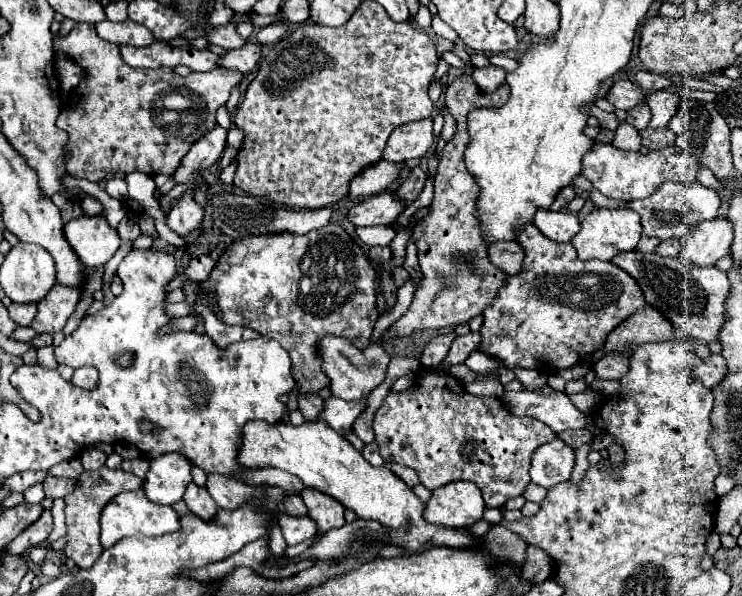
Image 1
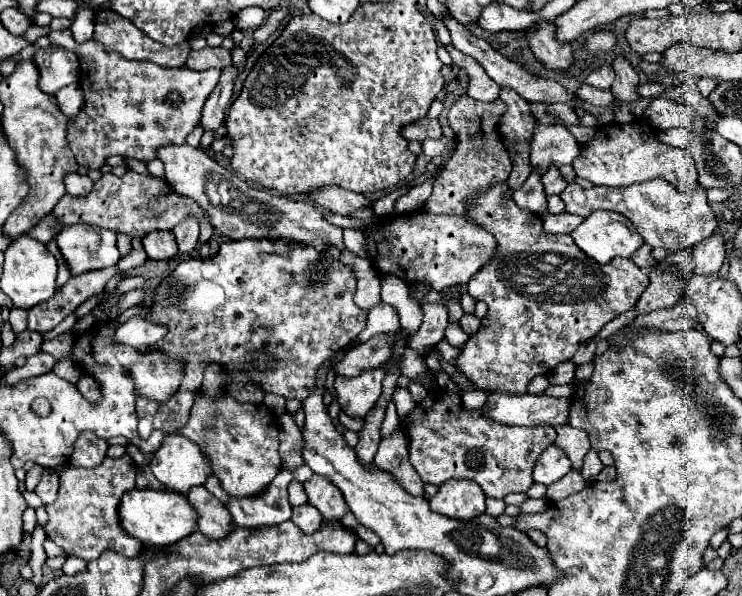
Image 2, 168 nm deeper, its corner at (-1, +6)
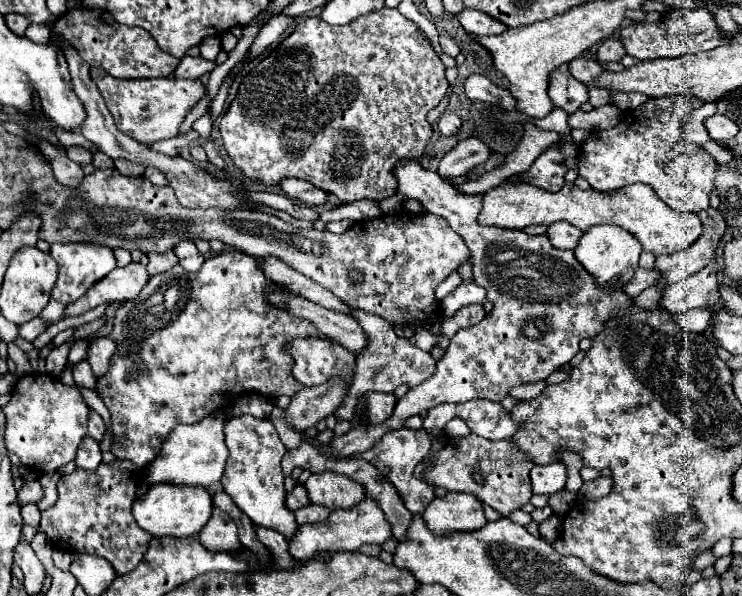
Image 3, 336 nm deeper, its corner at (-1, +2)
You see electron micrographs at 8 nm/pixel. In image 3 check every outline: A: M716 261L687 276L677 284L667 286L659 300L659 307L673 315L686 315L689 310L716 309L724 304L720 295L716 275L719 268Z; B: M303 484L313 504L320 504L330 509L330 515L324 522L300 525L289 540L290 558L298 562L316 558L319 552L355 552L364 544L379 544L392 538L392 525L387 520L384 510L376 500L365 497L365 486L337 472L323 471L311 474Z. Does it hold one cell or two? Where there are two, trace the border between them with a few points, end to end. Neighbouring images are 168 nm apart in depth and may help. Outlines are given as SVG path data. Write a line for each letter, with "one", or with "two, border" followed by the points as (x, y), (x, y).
A: one
B: two, border (365, 497), (352, 507), (334, 508), (331, 511)

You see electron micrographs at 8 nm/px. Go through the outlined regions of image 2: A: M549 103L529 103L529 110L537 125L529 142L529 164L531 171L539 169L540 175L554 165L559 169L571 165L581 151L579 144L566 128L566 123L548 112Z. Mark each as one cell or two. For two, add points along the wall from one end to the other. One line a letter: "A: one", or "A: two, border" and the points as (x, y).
A: one

